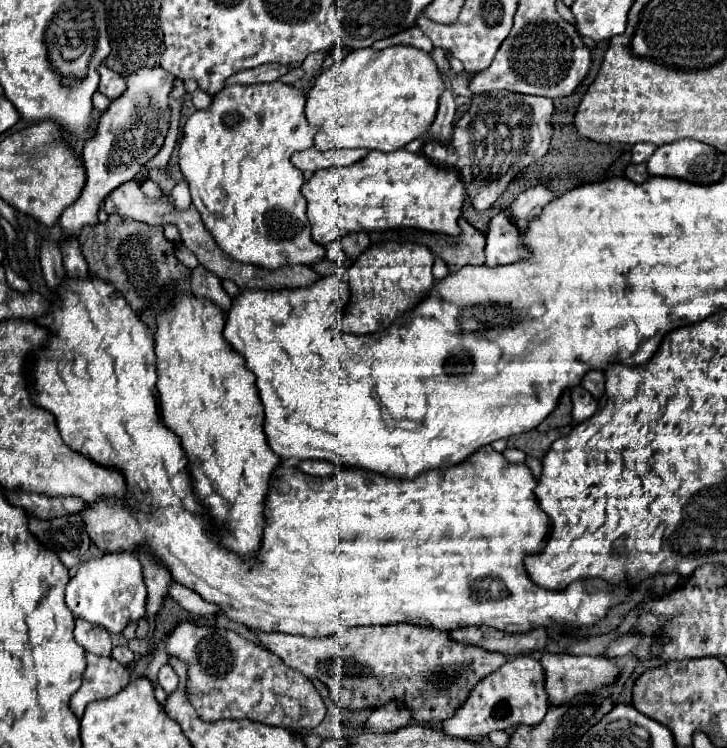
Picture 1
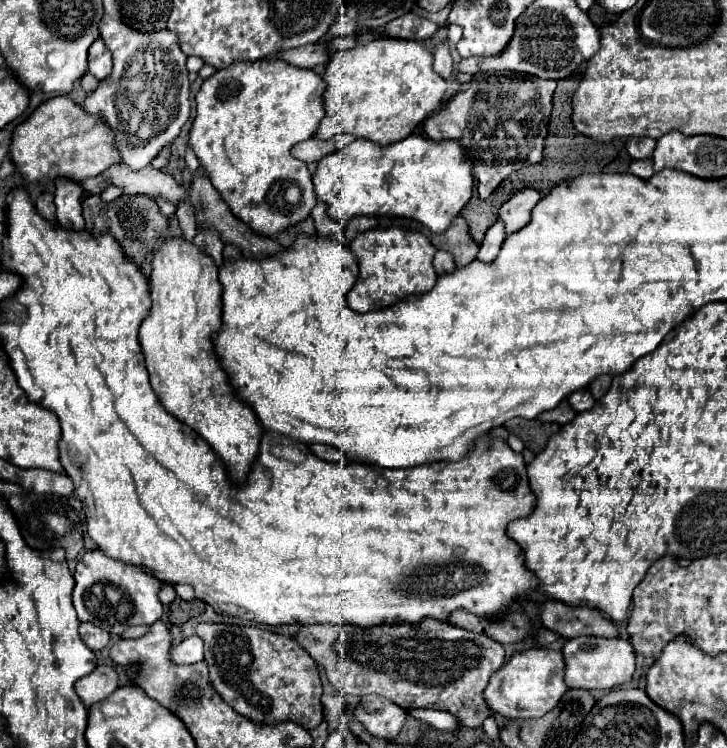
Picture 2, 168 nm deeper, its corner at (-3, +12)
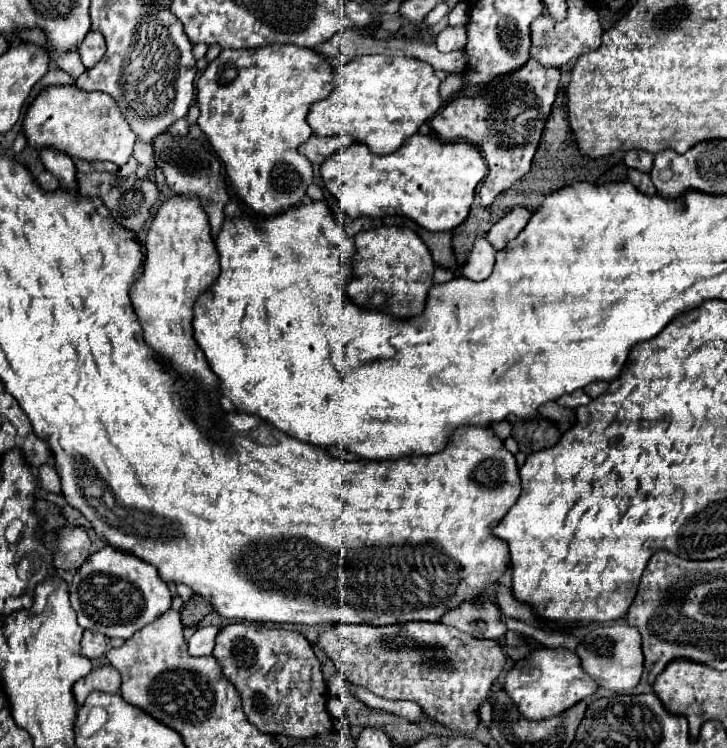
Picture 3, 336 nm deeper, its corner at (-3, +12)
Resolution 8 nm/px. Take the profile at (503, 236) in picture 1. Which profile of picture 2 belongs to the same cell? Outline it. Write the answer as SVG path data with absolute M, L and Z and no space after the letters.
M496 220L496 222L488 228L488 232L486 232L484 240L482 240L482 246L480 246L480 252L478 252L478 260L482 260L482 262L492 262L492 260L498 256L504 238L506 238L504 222L502 222L502 220Z

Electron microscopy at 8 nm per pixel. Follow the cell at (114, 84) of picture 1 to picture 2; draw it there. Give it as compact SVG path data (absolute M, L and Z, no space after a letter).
M98 38L88 52L88 72L94 74L98 80L104 80L112 74L112 54L106 48L104 40Z

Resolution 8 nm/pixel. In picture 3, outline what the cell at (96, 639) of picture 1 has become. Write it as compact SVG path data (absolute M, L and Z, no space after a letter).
M86 630L84 636L82 636L82 654L90 660L94 658L100 658L104 652L106 652L106 636L102 636L100 632L90 632Z

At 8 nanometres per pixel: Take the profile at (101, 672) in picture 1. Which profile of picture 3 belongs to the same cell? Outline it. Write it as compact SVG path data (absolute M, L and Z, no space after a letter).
M100 666L92 670L88 676L80 678L72 688L76 704L82 706L88 694L94 690L100 690L106 694L120 694L120 674L112 666Z

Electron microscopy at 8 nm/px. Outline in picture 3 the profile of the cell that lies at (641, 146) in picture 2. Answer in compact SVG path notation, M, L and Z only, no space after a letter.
M630 150L630 152L626 152L626 156L624 156L624 164L626 164L628 168L640 170L640 172L650 172L652 160L654 160L652 154L640 152L640 150Z

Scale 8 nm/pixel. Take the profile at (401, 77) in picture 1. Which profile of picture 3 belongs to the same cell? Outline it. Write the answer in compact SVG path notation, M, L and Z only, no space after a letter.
M382 54L358 56L348 64L344 64L342 70L338 70L338 86L328 98L322 98L310 106L306 120L316 136L348 134L354 140L366 144L374 154L390 154L396 152L408 136L416 134L418 128L442 108L444 102L440 98L438 88L440 88L440 80L436 78L434 68L430 68L430 64L418 58L382 56Z

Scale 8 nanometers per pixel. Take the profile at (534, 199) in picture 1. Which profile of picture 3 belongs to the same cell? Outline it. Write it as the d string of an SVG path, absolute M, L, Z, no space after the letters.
M514 208L502 220L498 220L486 234L486 240L494 246L494 250L502 250L510 240L514 240L530 220L530 212L526 208Z

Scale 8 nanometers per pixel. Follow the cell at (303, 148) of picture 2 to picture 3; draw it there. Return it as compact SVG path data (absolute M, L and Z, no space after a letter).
M310 136L300 148L298 152L304 154L312 164L322 164L322 160L326 160L328 156L344 150L346 146L350 146L354 140L350 136Z

